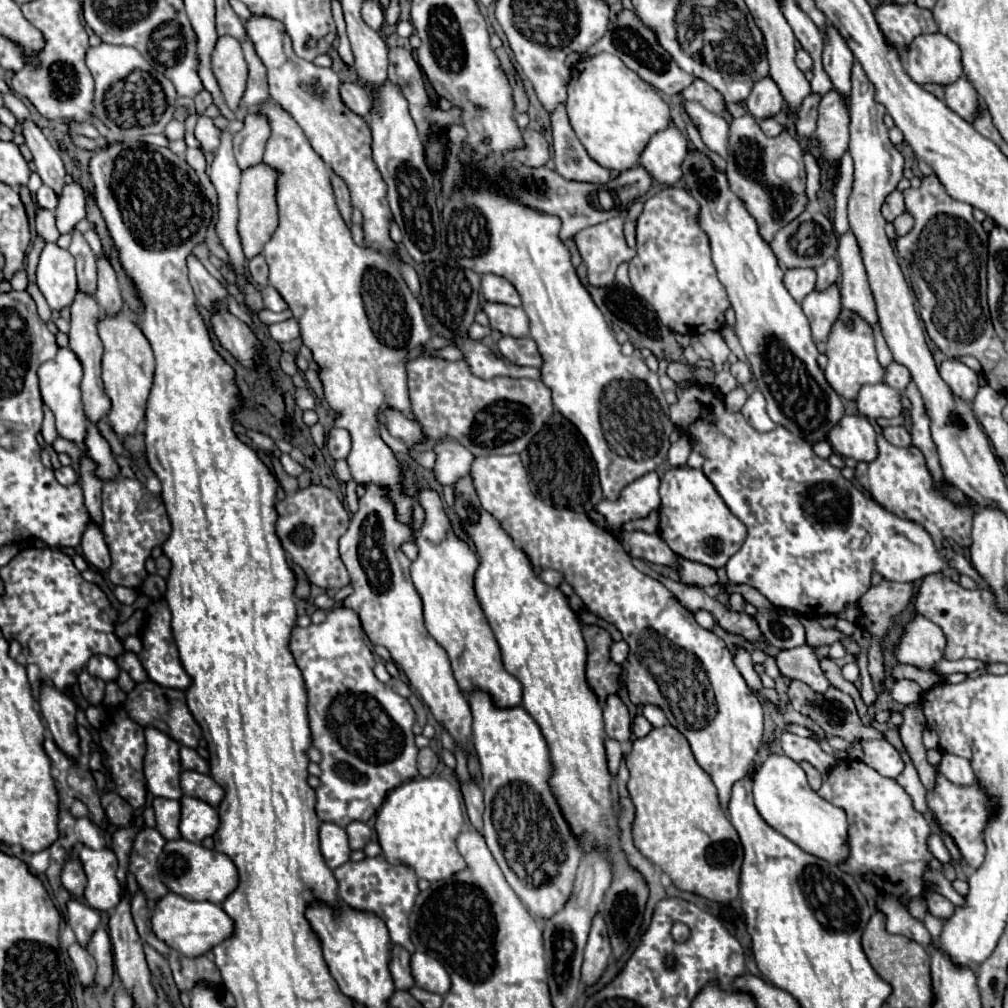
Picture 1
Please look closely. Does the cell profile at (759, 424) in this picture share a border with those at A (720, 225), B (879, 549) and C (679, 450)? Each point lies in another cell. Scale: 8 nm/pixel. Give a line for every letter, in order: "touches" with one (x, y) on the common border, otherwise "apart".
A: touches (766, 405)
B: touches (755, 428)
C: apart

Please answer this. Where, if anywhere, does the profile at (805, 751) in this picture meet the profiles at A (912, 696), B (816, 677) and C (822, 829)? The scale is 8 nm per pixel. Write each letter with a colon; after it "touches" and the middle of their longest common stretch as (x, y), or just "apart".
A: apart
B: apart
C: touches (789, 757)

